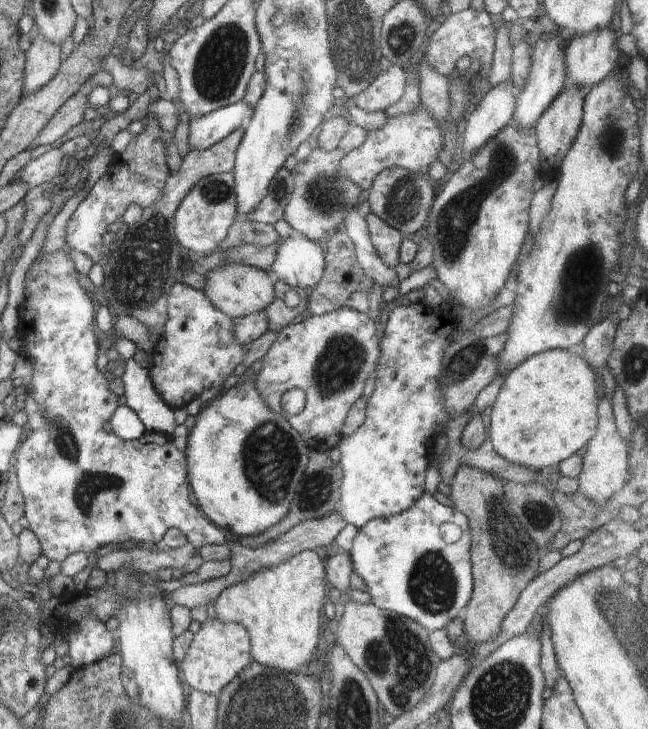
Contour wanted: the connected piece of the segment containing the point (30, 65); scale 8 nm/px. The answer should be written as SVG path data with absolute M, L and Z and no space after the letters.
M34 31L25 58L23 96L36 92L56 76L61 65L60 47Z

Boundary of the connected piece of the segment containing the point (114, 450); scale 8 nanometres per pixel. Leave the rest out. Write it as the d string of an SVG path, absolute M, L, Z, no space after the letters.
M66 247L54 254L48 254L46 258L38 260L38 257L32 262L25 278L24 300L21 303L21 308L18 311L18 329L17 337L22 342L21 349L18 351L20 356L28 358L32 364L32 375L28 379L28 393L32 394L32 398L36 400L36 404L41 412L46 414L45 420L50 426L44 425L38 430L29 430L26 432L26 440L23 440L22 446L18 449L18 460L15 460L15 475L20 494L24 500L24 512L29 529L36 535L40 541L41 552L50 562L62 562L68 556L76 552L84 552L84 554L92 555L102 546L106 544L122 544L126 540L134 540L134 542L148 542L148 544L158 544L162 537L171 528L178 528L184 532L187 542L192 546L200 549L206 544L224 544L227 542L225 538L225 531L218 528L214 523L203 515L203 512L192 505L190 502L190 494L188 493L187 477L187 457L186 454L180 451L174 444L172 436L167 434L160 434L160 432L148 432L138 438L138 440L127 441L116 436L114 433L107 433L104 431L104 424L110 420L112 413L118 406L117 396L108 390L109 376L102 375L96 368L96 358L98 358L98 336L95 323L95 314L99 303L98 299L93 299L92 296L86 294L86 290L80 286L78 280L79 272L76 271L70 253L66 252Z

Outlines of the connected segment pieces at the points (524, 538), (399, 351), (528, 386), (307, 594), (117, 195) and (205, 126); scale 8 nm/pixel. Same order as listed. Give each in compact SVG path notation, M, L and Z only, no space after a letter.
M460 466L449 482L450 498L456 510L466 516L471 536L471 563L474 590L465 606L462 619L468 636L467 644L476 648L494 640L505 616L512 610L526 585L536 576L542 550L530 538L504 496L504 484L490 472Z
M417 302L411 303L407 306L395 306L389 312L384 335L379 343L380 354L378 364L375 366L376 369L373 372L375 377L375 388L367 400L364 422L362 423L362 426L354 432L354 434L350 434L350 436L346 436L346 438L341 437L340 442L337 444L338 450L340 450L339 463L341 464L343 475L342 486L340 486L340 502L334 513L338 514L338 516L346 522L346 525L354 524L354 526L359 529L362 528L366 522L374 520L374 518L389 517L400 514L401 512L404 512L406 508L410 508L410 506L412 506L412 504L414 504L414 502L416 502L416 500L425 493L425 476L431 459L432 448L434 447L434 435L445 434L446 426L448 426L448 422L450 422L450 412L448 412L448 410L446 410L446 406L444 406L444 394L442 394L444 390L440 388L440 382L438 382L438 376L442 374L442 358L444 358L444 352L446 352L446 348L450 346L455 335L460 332L458 330L458 322L460 322L461 317L453 312L450 307L451 305L448 302L445 302L443 306L435 310L424 302Z
M546 350L518 363L500 386L492 407L490 440L498 456L539 472L542 468L558 465L587 446L598 426L598 380L584 358L567 350Z
M302 550L282 560L282 564L240 578L213 602L220 622L238 622L248 630L252 661L282 672L296 672L312 660L328 600L322 556L320 550Z
M144 118L148 126L144 132L132 136L132 142L110 159L106 172L100 176L100 180L90 189L88 196L80 202L72 218L66 226L66 242L70 249L86 254L92 262L102 262L106 251L102 243L102 235L106 228L114 224L120 216L126 212L128 206L140 206L148 208L158 196L162 196L162 190L166 186L166 180L171 172L166 163L166 145L162 138L163 128L160 128L158 120Z
M241 101L228 106L190 118L188 144L189 150L206 150L209 146L220 142L237 128L245 126L252 116L252 108Z

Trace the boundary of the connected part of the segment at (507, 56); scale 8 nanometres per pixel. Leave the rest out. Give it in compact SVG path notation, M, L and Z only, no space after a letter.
M503 24L495 34L494 60L492 70L488 74L491 86L500 86L510 78L512 66L512 47L510 42L510 24Z

